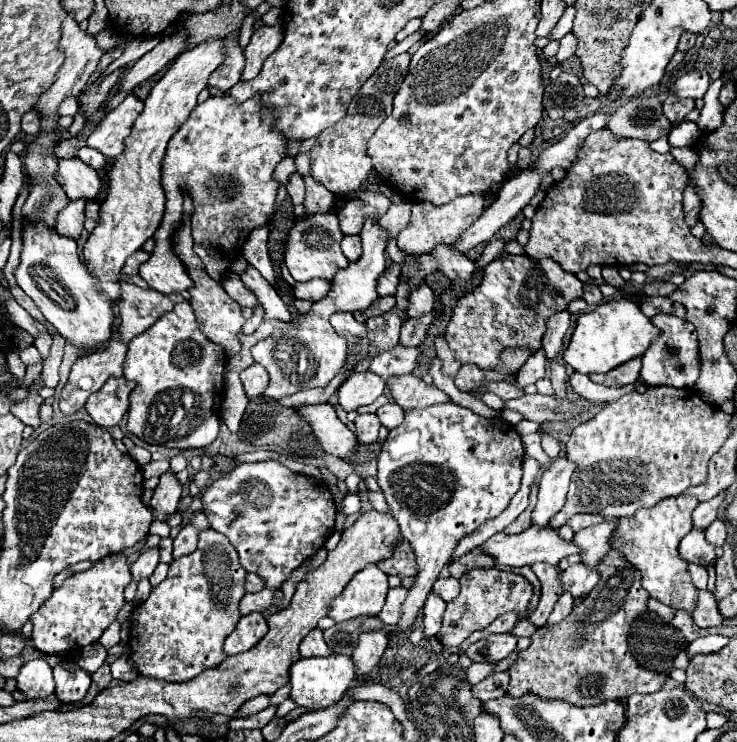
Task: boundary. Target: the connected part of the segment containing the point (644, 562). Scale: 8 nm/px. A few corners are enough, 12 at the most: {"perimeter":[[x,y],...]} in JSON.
{"perimeter":[[694,496],[664,498],[618,520],[612,548],[642,588],[692,616],[698,590],[678,544]]}

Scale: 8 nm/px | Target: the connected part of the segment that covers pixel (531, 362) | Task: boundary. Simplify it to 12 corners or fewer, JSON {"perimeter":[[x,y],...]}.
{"perimeter":[[538,350],[518,372],[518,388],[544,378],[546,356]]}

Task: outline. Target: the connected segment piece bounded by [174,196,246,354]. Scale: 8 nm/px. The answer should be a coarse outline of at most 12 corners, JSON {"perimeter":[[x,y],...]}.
{"perimeter":[[192,200],[184,220],[174,252],[194,280],[190,304],[212,342],[228,354],[240,350],[246,318],[240,306],[208,276],[194,252]]}

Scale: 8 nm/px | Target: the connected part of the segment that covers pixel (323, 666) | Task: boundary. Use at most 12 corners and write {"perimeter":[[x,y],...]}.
{"perimeter":[[350,656],[300,658],[290,668],[290,698],[326,710],[356,672]]}

